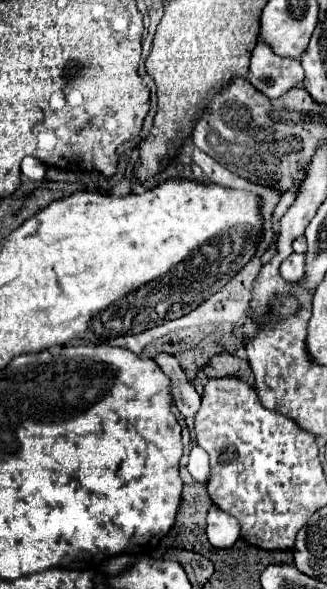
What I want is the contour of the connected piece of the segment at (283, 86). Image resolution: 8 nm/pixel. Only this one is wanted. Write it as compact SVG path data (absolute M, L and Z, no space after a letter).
M261 41L253 49L247 79L257 91L267 95L269 99L277 99L289 89L301 85L303 75L305 71L299 59L281 57L267 43Z

